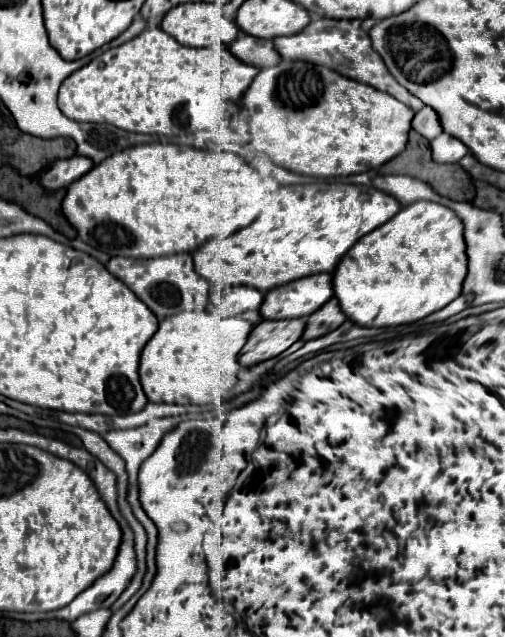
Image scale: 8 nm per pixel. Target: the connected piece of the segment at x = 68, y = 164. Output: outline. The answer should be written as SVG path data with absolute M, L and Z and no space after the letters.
M74 155L68 159L58 159L58 161L52 161L50 167L40 175L40 183L44 189L50 189L50 191L62 189L62 187L68 187L70 183L74 183L76 179L80 179L92 167L94 167L94 163L80 155Z

